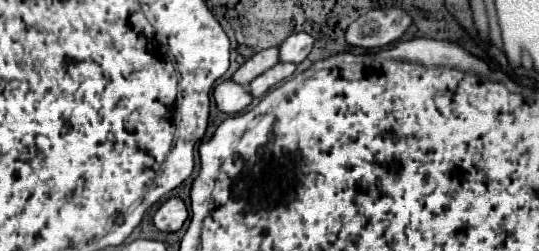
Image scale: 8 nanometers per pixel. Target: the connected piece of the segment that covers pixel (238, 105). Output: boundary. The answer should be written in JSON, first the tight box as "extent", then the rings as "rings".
{"extent":[213,80,253,114],"rings":[[[225,80],[219,86],[215,86],[213,96],[215,96],[217,108],[227,114],[237,114],[253,102],[253,96],[251,92],[247,92],[247,86],[235,84],[233,80]]]}

